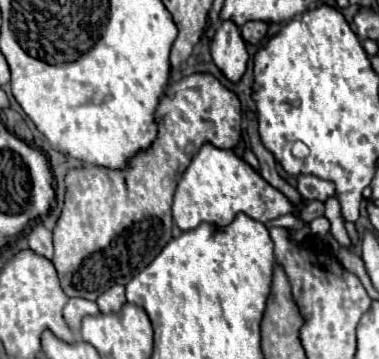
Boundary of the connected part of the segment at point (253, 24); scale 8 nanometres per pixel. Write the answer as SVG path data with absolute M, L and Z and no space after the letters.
M250 21L250 23L246 23L242 27L242 37L248 43L258 43L266 35L266 29L268 29L266 23L262 23L262 21Z

